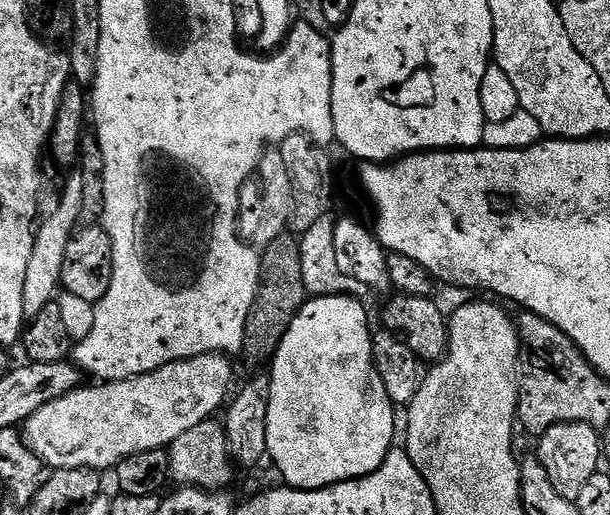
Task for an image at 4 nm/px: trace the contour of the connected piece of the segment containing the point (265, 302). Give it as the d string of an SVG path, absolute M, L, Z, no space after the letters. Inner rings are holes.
M287 232L272 240L261 251L262 271L258 281L256 300L248 312L248 324L244 328L244 344L241 357L247 358L254 368L262 368L274 361L274 354L280 348L280 340L284 340L284 332L292 324L292 320L300 312L300 308L308 300L304 288L304 272L300 268L302 248L299 239Z

